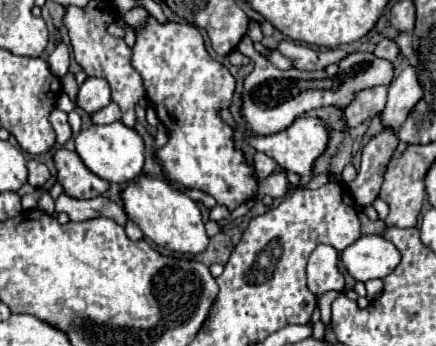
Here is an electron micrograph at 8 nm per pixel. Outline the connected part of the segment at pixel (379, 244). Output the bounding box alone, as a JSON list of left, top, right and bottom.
[341,234,401,282]

